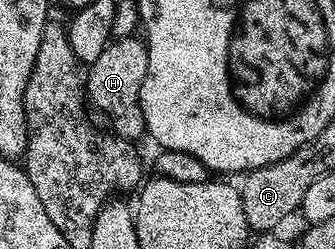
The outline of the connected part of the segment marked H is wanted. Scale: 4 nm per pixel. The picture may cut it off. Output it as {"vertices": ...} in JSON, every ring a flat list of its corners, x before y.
{"vertices":[[143,37,117,38,108,43,100,56,86,70,86,98,91,109,104,114,111,133,120,138,144,138,144,113,140,107,142,80,148,71,148,43]]}

